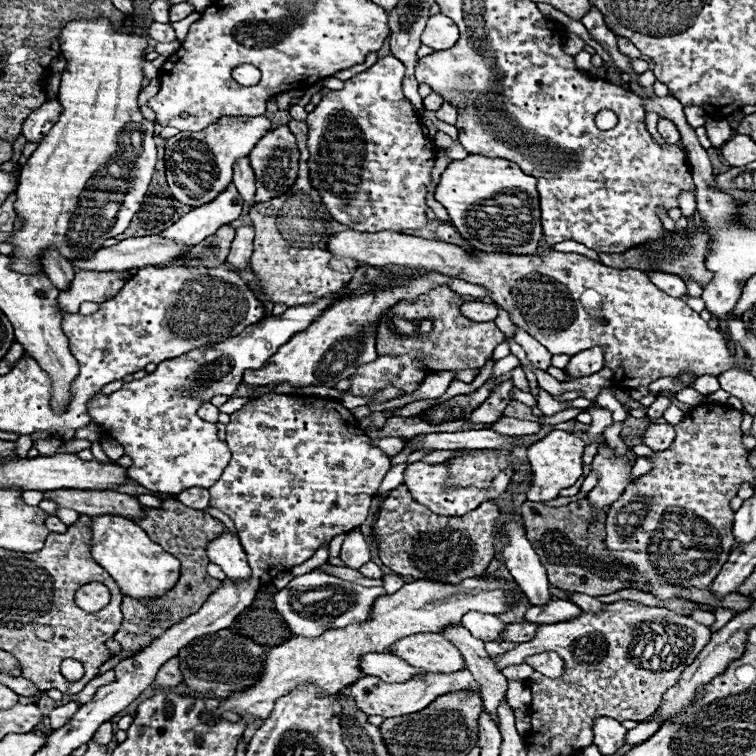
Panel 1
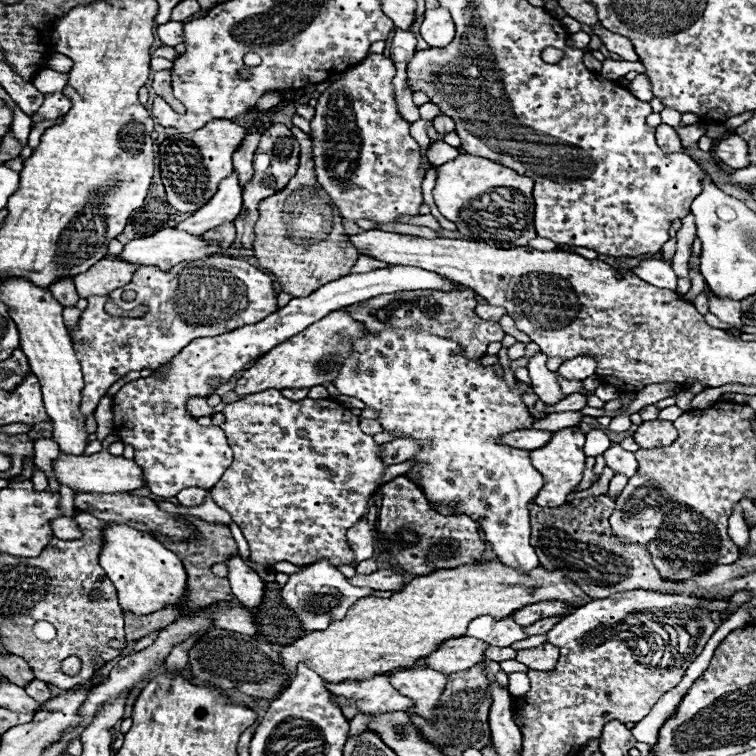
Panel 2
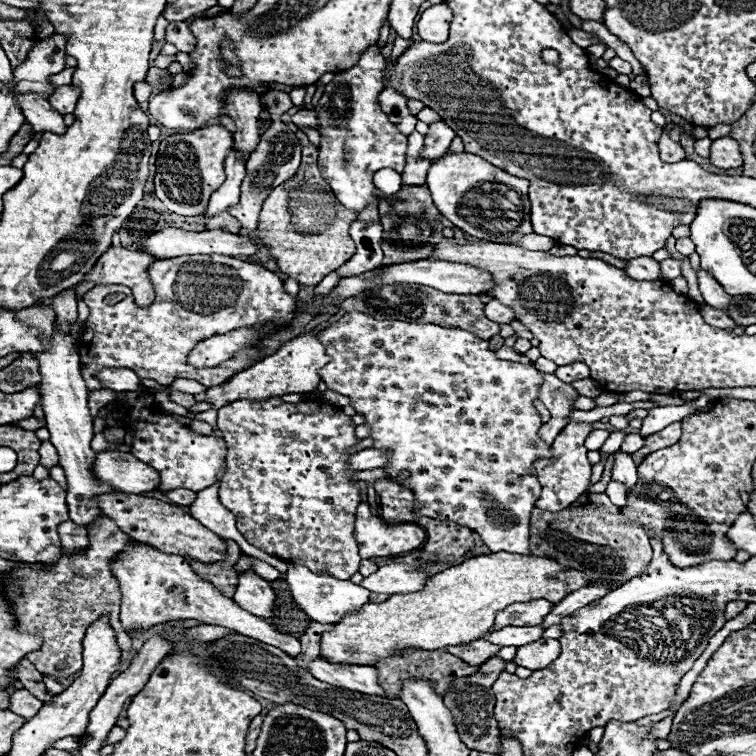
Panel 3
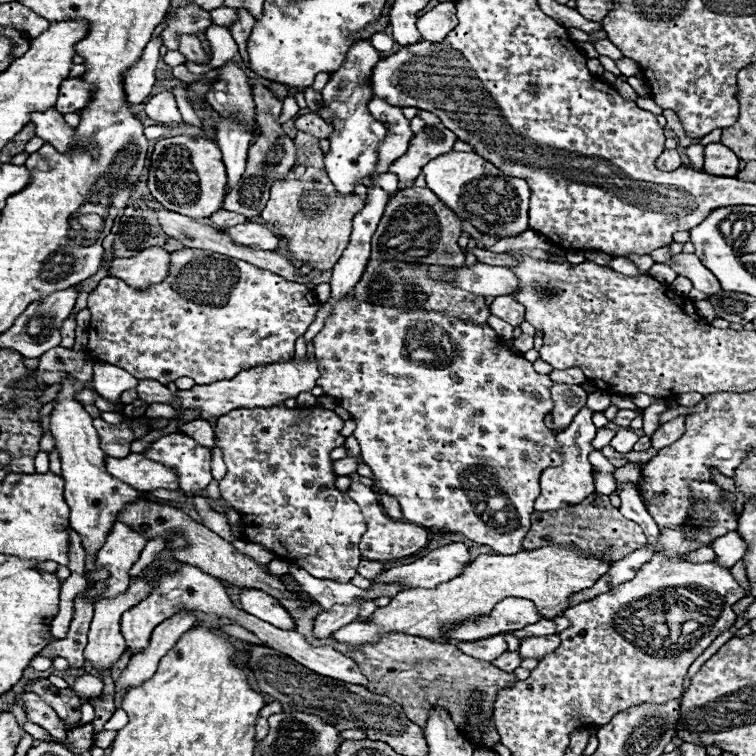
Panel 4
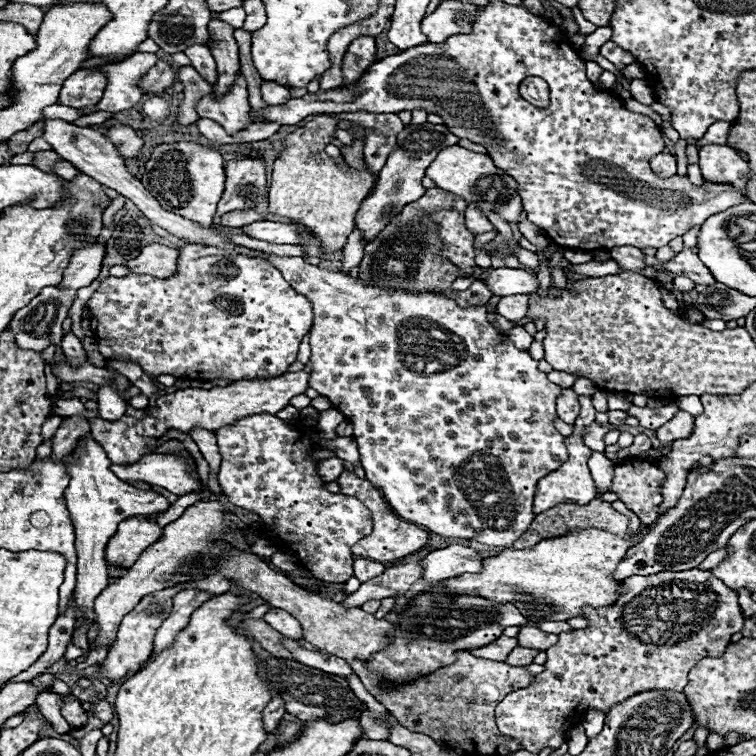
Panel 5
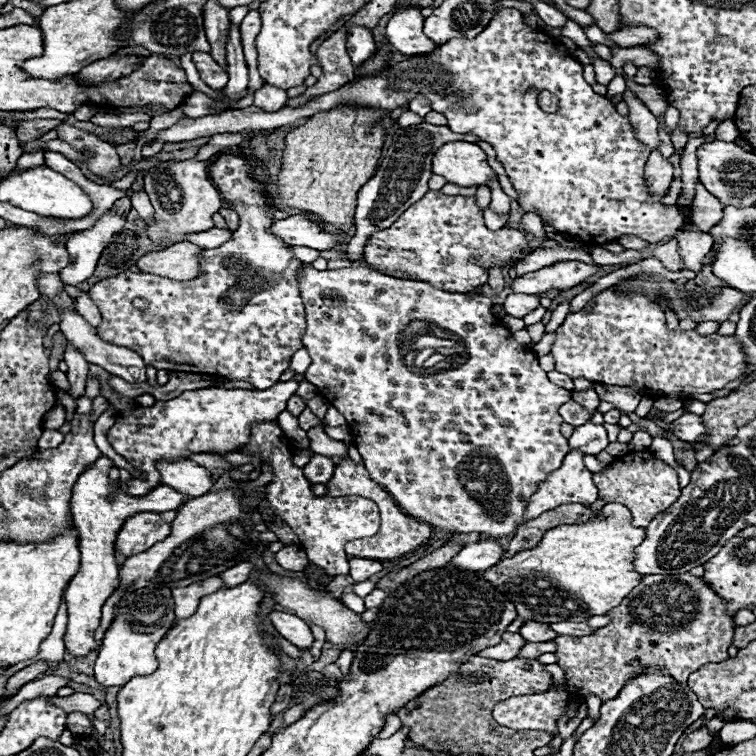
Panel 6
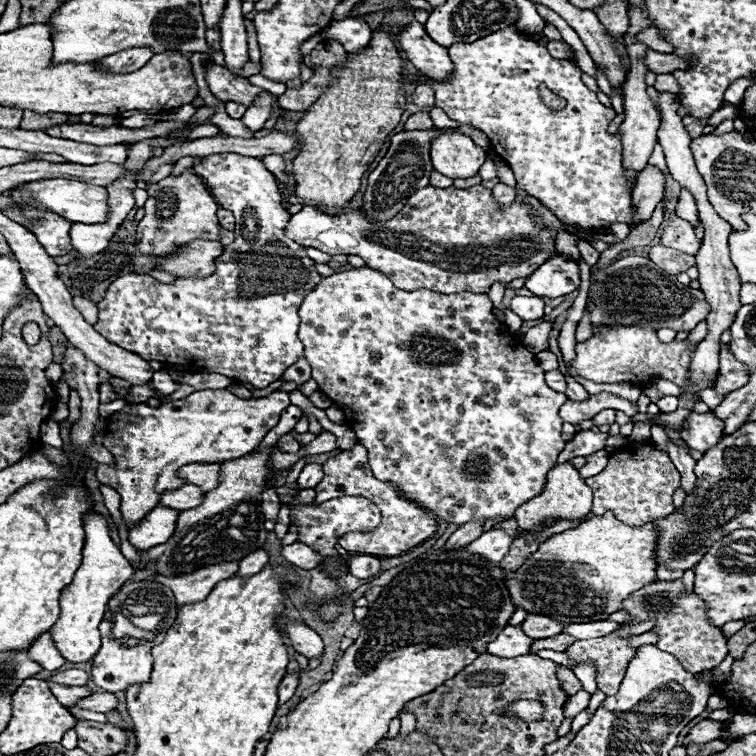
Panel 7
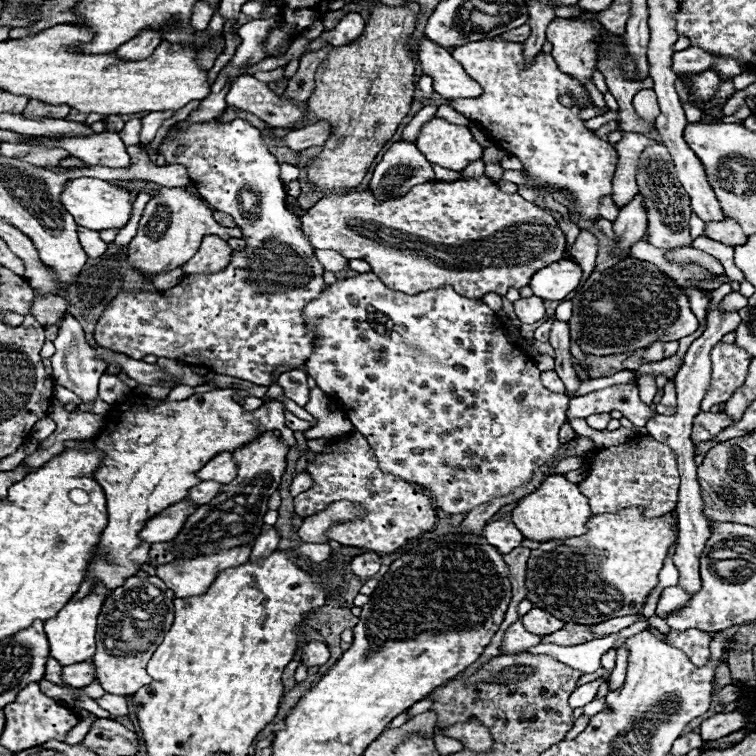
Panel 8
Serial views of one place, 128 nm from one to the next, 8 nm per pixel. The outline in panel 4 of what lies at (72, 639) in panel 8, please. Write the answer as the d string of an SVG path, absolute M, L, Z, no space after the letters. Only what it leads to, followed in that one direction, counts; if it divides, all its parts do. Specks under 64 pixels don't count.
M62 378L60 392L56 396L56 404L50 416L48 430L56 440L56 450L62 460L62 478L64 478L64 498L72 510L70 526L84 538L86 548L86 570L96 570L92 558L96 556L96 548L104 544L106 534L116 522L118 512L134 500L144 498L144 494L136 494L132 486L124 486L124 482L116 482L116 478L108 478L104 470L106 454L98 446L98 432L92 426L92 416L84 410L84 406L76 400L76 394L82 390L82 382L76 378Z

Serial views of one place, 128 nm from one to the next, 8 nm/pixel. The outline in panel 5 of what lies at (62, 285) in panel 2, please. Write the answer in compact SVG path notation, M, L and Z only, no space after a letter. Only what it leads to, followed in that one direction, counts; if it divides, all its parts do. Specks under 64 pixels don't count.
M64 334L60 346L62 346L64 354L72 360L72 364L76 364L76 362L84 362L86 352L82 350L82 344L80 344L80 340L78 340L74 334Z

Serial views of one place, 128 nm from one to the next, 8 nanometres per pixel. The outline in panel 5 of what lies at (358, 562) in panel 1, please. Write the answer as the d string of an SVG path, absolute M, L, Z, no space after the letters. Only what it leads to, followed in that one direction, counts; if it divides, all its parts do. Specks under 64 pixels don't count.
M346 470L336 482L340 484L340 492L342 492L342 494L358 498L358 500L372 512L374 530L372 530L370 536L362 538L362 540L354 546L354 550L352 550L354 554L358 554L358 556L362 556L362 558L376 560L376 562L390 562L390 560L404 558L404 556L408 556L408 554L412 554L412 552L418 552L422 546L428 544L428 536L430 536L430 534L428 534L424 528L420 528L420 526L416 526L416 524L412 524L412 522L406 522L406 520L402 520L400 516L396 516L396 514L390 510L388 502L382 498L382 494L380 494L368 480L362 480L362 478L358 478L354 472L348 472L348 470Z

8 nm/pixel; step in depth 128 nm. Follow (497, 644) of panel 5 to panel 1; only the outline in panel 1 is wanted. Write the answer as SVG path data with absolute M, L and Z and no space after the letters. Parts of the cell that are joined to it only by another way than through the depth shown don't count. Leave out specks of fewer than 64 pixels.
M416 634L400 638L390 646L390 652L410 666L418 666L426 672L440 670L448 674L464 666L456 646L452 646L442 634Z

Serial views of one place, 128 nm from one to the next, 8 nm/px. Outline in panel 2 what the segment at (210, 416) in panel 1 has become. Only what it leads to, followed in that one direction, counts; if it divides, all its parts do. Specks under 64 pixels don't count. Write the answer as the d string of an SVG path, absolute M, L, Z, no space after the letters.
M192 398L192 402L188 402L188 410L190 410L190 414L196 416L196 418L212 416L212 414L214 414L214 408L208 406L204 398Z

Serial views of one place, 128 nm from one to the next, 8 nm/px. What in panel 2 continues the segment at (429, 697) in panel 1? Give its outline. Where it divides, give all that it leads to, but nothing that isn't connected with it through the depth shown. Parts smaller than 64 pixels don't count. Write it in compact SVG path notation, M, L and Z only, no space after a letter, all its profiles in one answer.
M384 674L360 682L326 684L326 688L336 696L344 696L348 702L354 702L362 714L388 714L398 710L406 712L414 706L410 698L392 688Z

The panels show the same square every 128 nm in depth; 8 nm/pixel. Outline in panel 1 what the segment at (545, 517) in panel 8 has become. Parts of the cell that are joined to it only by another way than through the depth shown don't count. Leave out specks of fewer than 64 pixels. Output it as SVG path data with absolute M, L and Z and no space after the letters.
M552 430L542 440L528 446L528 462L532 468L532 482L526 492L530 502L546 502L558 498L558 492L572 486L582 476L582 452L586 442L564 430Z

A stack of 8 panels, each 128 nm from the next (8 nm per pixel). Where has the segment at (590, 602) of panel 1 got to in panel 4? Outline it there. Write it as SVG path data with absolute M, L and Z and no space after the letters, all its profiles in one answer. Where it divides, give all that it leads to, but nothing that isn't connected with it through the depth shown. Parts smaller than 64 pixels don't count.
M544 546L540 550L522 550L518 554L510 554L510 556L504 556L504 554L480 554L474 562L470 562L464 572L448 582L442 582L440 586L436 588L410 588L410 590L402 590L398 592L388 606L384 608L376 608L376 614L372 614L368 620L364 622L352 622L350 626L344 626L340 630L336 630L332 634L332 638L336 642L344 642L348 644L350 648L360 648L360 646L366 646L366 644L376 644L384 634L390 634L390 632L402 632L402 634L412 634L412 636L418 636L418 638L426 638L426 640L432 640L432 642L438 642L438 644L446 644L448 638L446 638L446 632L450 632L454 626L466 622L466 620L476 620L484 614L490 614L492 608L496 606L496 602L508 598L508 596L514 596L514 598L528 598L532 602L536 602L536 608L540 610L540 614L544 618L556 618L560 616L566 608L568 608L568 598L574 594L574 592L580 592L588 586L594 586L596 578L604 576L606 572L610 570L610 564L608 562L600 562L598 558L592 558L592 556L584 556L582 552L578 550L564 550L564 548L556 548L556 546Z

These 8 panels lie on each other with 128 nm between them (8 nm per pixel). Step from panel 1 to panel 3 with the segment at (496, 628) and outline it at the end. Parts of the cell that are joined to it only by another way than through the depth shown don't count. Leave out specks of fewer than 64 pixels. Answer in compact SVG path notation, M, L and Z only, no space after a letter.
M506 626L494 632L488 632L484 638L498 646L524 646L542 638L542 626Z

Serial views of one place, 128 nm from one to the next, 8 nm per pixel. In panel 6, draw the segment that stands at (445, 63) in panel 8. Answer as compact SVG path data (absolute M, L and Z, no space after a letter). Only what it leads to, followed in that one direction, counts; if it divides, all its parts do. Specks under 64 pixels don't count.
M396 6L394 16L386 26L386 36L390 44L404 56L416 56L436 50L436 44L422 32L424 18L420 6Z

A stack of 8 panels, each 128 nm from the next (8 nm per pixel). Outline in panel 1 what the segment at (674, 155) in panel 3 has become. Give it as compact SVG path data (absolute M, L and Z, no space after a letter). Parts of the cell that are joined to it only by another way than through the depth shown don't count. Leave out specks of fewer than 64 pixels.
M660 118L660 120L658 120L658 132L660 132L660 136L662 136L668 144L676 144L676 142L680 140L680 134L678 134L676 126L674 126L672 122L668 122L666 118Z

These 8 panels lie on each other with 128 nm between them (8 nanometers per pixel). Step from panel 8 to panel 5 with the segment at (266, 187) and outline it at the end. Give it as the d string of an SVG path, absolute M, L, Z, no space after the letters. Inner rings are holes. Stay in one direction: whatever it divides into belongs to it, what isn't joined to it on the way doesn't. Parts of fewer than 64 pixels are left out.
M264 82L262 84L262 98L266 104L270 106L278 106L278 104L284 104L290 100L290 88L286 86L280 86L276 82ZM186 244L180 248L178 256L178 272L166 280L154 278L154 276L138 276L138 274L126 274L122 278L108 276L102 280L100 288L92 294L92 316L98 320L96 326L96 344L98 350L104 358L116 358L116 360L132 360L136 362L148 376L158 378L160 374L172 374L176 378L190 378L190 380L240 380L240 378L260 378L260 376L276 376L288 370L288 366L296 360L298 354L298 344L304 334L310 332L312 320L314 320L314 310L312 302L298 294L284 278L282 274L264 262L262 258L248 258L240 256L230 250L216 250L216 248L206 248L206 246L196 246L196 244Z

